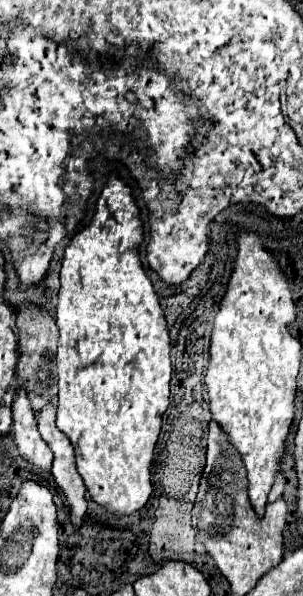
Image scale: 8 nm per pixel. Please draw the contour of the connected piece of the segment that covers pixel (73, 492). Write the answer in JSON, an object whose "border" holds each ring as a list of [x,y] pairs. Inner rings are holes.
{"border":[[[50,402],[38,414],[38,430],[40,430],[40,436],[44,438],[44,442],[54,452],[52,476],[54,476],[56,486],[68,500],[70,522],[72,522],[72,526],[78,528],[78,526],[82,526],[84,514],[86,514],[86,490],[84,490],[84,482],[76,470],[72,444],[68,442],[66,434],[62,434],[58,430],[54,420],[56,420],[56,404]]]}

